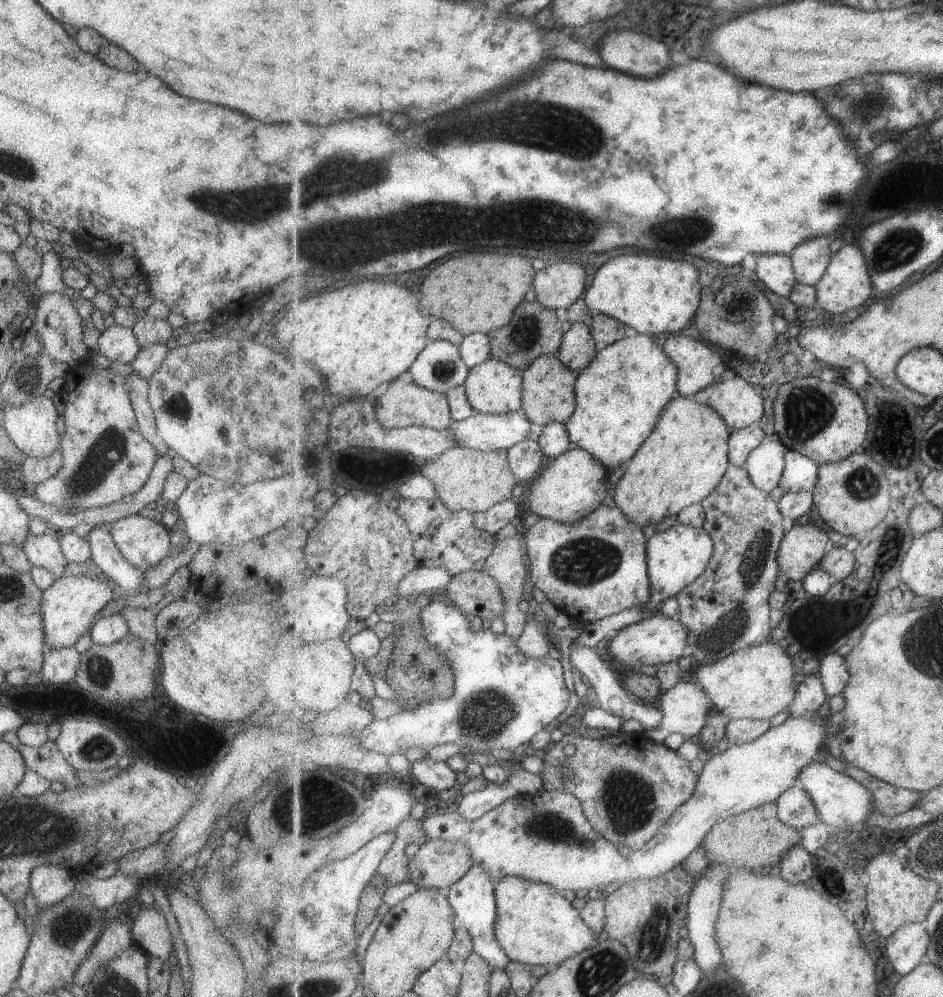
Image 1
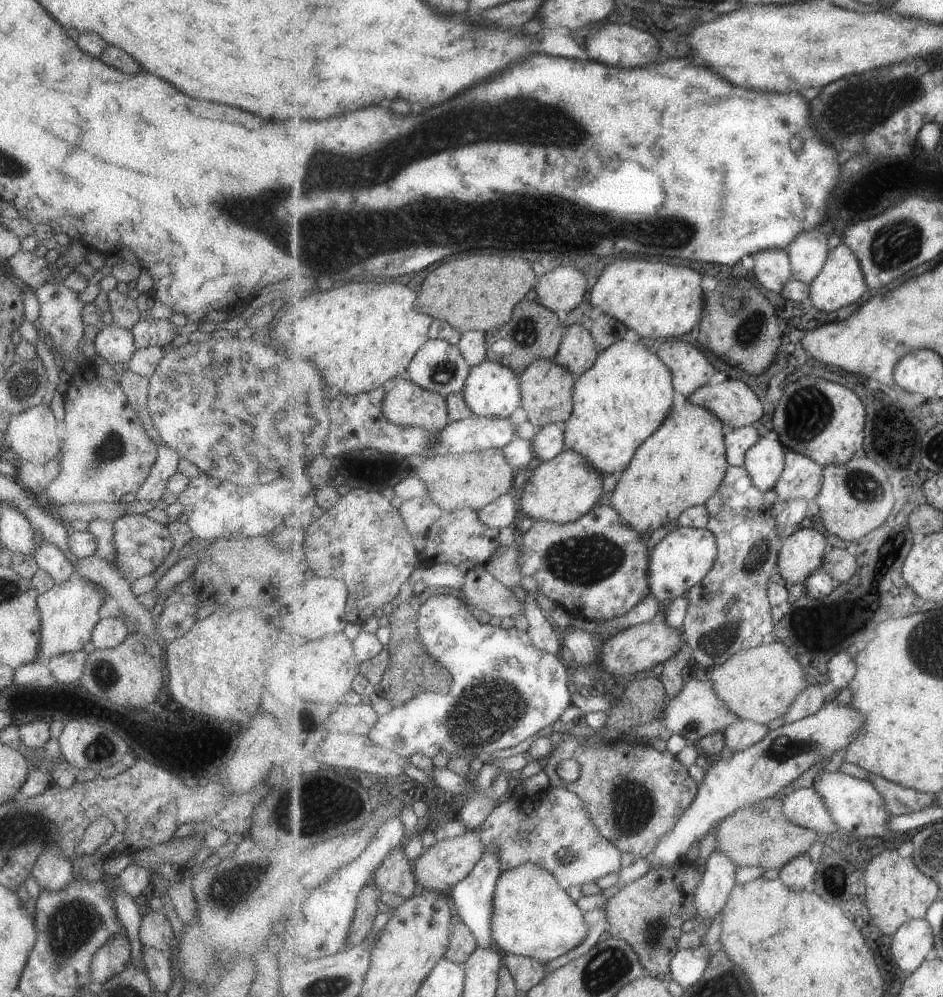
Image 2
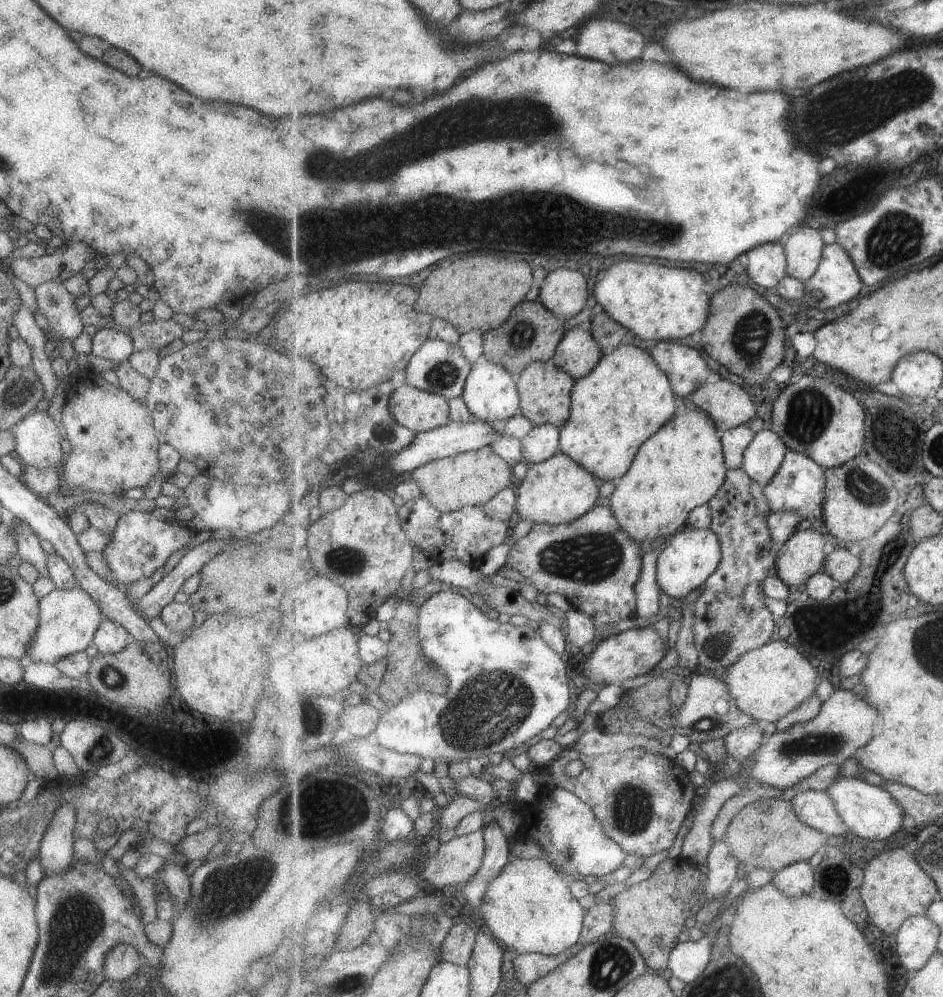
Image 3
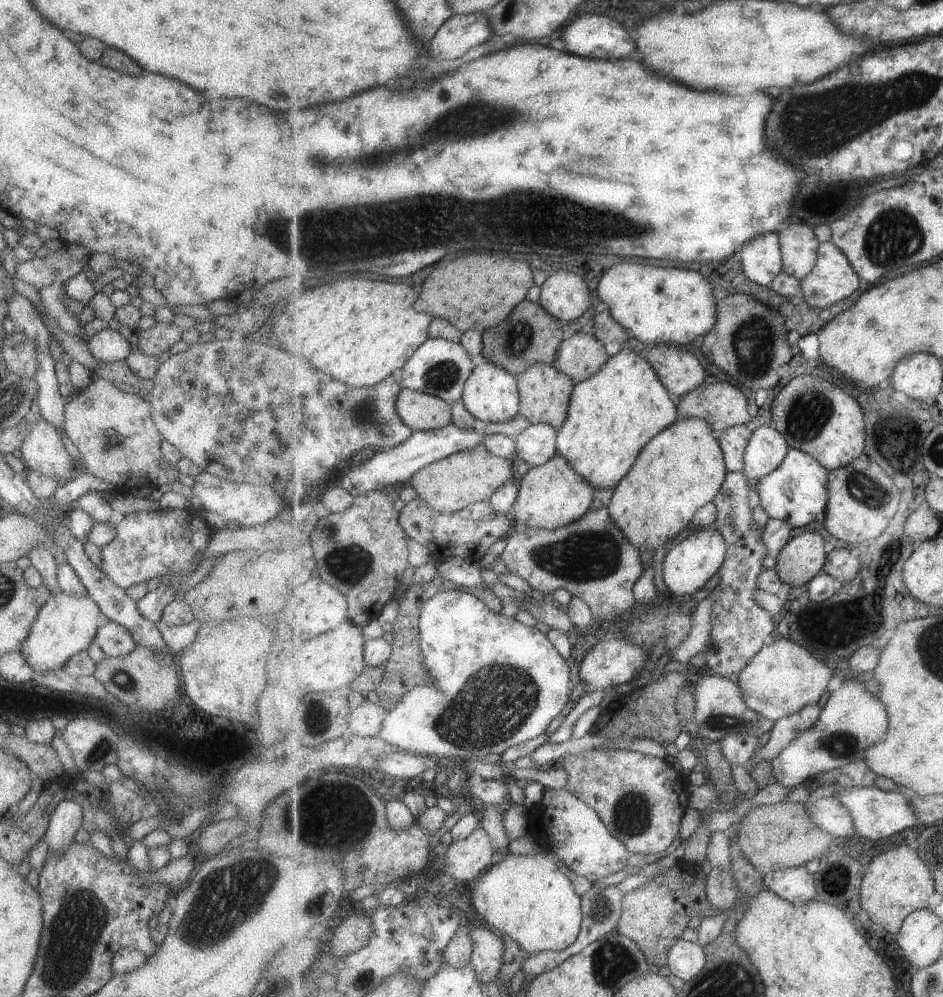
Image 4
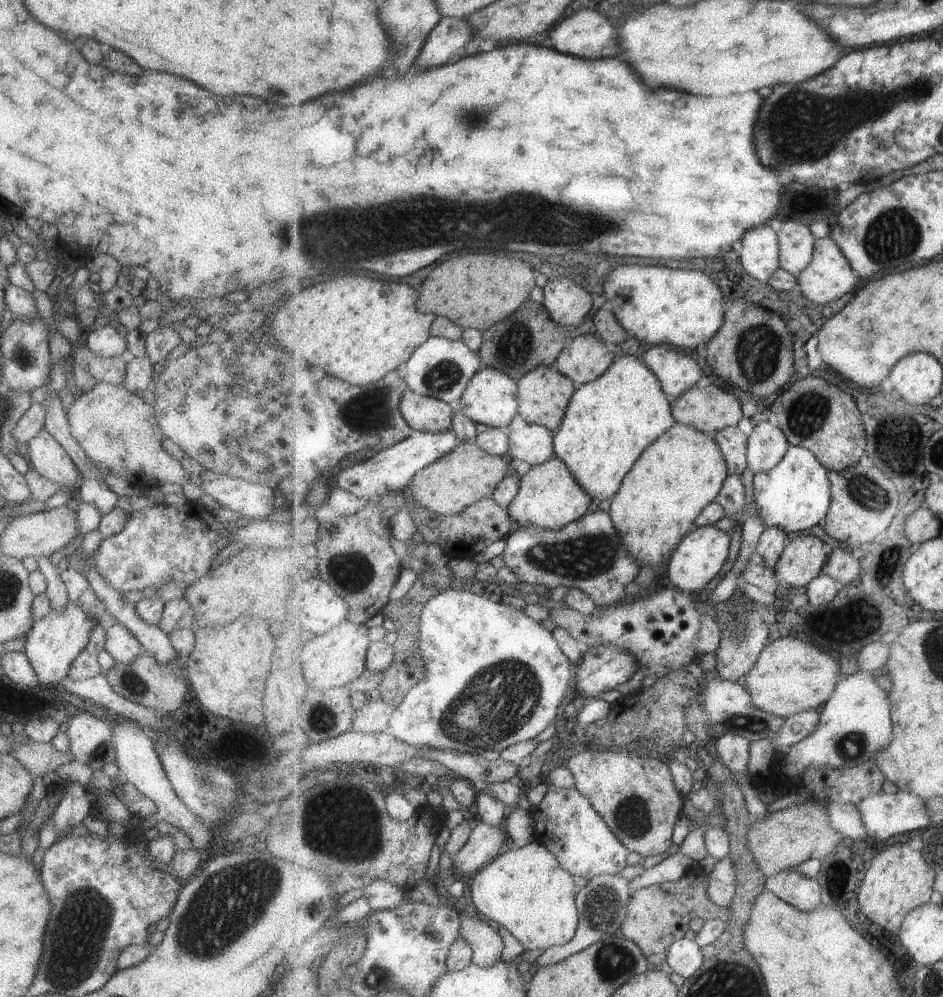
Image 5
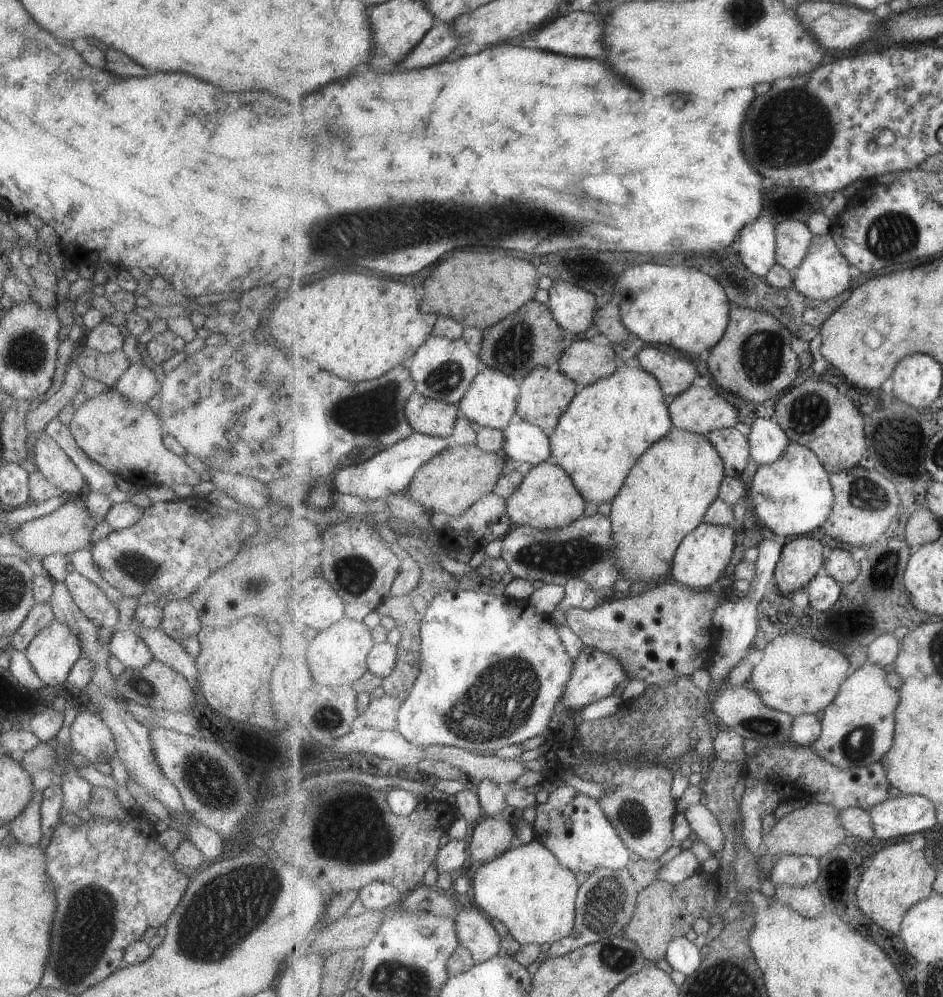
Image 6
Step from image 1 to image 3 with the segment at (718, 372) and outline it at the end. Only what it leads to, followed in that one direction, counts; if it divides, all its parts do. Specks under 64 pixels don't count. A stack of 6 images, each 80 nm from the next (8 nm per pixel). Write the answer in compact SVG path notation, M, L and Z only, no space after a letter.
M659 341L650 354L668 374L674 393L681 397L703 386L712 373L705 358L680 341Z

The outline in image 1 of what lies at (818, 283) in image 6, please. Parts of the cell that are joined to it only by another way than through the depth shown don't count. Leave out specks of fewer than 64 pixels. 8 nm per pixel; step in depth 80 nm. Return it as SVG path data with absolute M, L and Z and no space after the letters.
M848 243L834 254L825 276L816 285L817 304L816 307L831 312L831 314L841 314L848 310L863 306L873 294L877 294L874 278L870 272L870 265L867 264L866 254L861 246L853 246Z

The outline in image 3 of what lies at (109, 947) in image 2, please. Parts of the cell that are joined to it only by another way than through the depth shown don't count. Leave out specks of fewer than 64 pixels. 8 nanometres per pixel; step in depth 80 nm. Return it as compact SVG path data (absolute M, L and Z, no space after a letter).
M125 944L116 945L103 956L103 966L99 976L103 980L123 981L138 974L139 954L137 950Z

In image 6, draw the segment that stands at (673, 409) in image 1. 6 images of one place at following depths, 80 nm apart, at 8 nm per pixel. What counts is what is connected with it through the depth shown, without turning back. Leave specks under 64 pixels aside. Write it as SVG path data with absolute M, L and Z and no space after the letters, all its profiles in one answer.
M677 427L638 460L609 514L613 527L614 561L625 580L646 581L646 584L655 586L663 576L670 575L679 545L704 522L709 507L720 496L720 488L726 477L723 457L708 437Z

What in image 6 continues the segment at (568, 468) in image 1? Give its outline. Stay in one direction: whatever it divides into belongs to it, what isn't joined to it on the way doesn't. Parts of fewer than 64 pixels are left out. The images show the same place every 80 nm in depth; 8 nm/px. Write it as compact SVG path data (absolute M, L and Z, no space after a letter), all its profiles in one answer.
M552 459L532 467L521 486L506 500L512 520L541 530L560 529L583 517L585 499L571 475Z

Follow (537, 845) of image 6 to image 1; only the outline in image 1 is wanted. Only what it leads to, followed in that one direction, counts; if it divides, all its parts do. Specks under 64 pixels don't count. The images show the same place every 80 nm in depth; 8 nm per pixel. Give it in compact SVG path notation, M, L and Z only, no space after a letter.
M507 876L503 878L499 885L496 886L496 900L498 905L498 914L496 921L496 936L505 950L509 959L517 966L549 966L556 968L565 960L568 960L575 954L584 952L593 947L599 938L593 928L589 928L587 922L584 922L580 911L551 884L545 882L531 882L519 876Z

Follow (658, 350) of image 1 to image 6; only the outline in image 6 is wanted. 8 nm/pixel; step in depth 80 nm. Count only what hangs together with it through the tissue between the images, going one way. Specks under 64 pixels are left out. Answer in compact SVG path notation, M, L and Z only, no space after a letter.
M633 361L627 367L619 366L613 375L579 389L574 402L550 434L552 461L571 475L575 486L587 502L597 507L601 504L613 504L638 460L655 443L665 439L674 427L662 384L648 370Z

